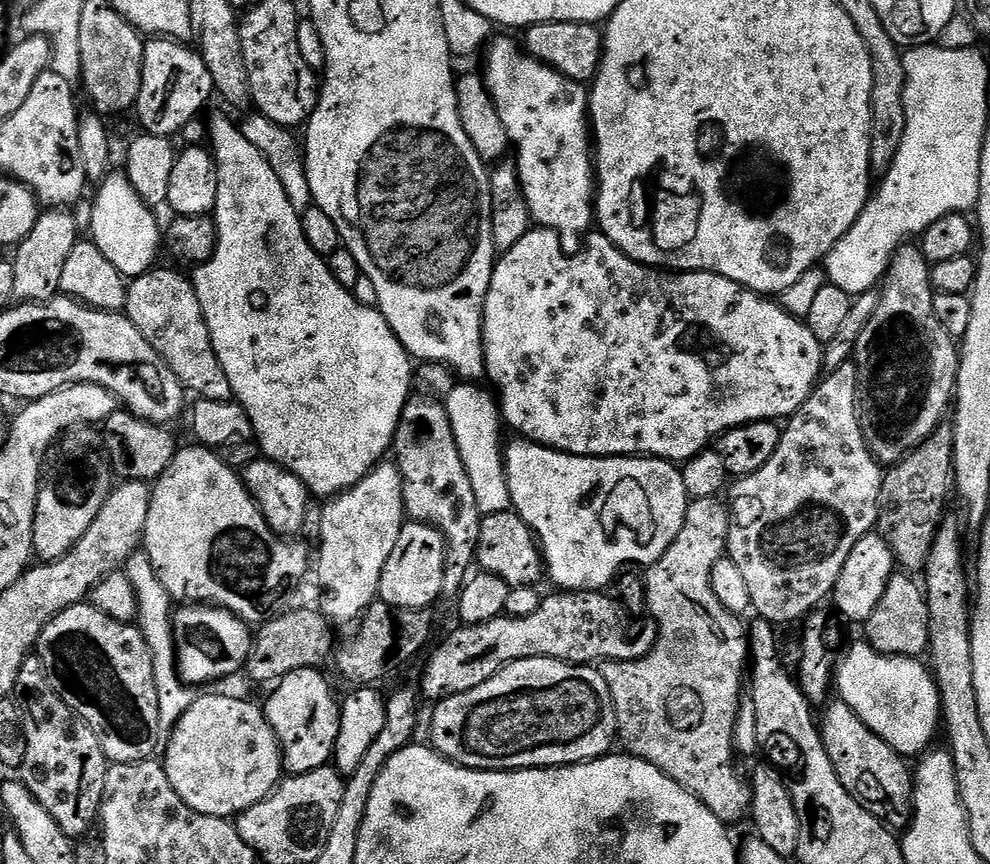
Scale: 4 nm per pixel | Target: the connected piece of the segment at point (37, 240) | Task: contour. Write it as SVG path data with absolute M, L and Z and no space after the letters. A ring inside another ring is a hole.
M62 208L41 211L34 230L30 230L30 234L26 234L26 238L21 240L15 249L17 252L12 265L16 300L26 304L45 304L46 301L61 295L62 270L66 266L66 258L70 258L70 250L74 250L76 243L78 233L71 211Z

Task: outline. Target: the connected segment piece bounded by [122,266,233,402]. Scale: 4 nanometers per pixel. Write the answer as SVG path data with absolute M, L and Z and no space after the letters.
M160 267L143 272L128 284L122 309L124 315L134 322L134 326L138 326L142 338L154 346L156 353L166 362L166 366L170 366L189 393L200 392L196 394L214 402L233 399L230 378L226 378L226 370L222 370L222 362L218 362L218 354L212 345L210 330L191 279L180 272Z

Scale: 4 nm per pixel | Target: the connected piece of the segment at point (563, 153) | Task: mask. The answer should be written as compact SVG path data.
M500 35L504 36L498 38L496 36L483 53L485 56L482 75L494 98L494 106L498 106L502 126L506 126L508 142L514 149L514 163L533 221L539 227L549 228L552 232L558 233L565 241L576 240L579 236L587 237L590 232L588 227L593 227L596 218L594 201L597 186L594 141L588 118L589 89L576 80L566 78L566 74L529 56L517 41L515 44L508 37L511 35Z

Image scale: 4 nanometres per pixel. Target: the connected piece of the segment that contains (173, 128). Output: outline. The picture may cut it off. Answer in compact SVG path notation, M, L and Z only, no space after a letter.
M152 38L145 43L144 61L142 62L142 86L138 90L134 116L140 119L145 133L150 136L166 136L169 138L183 133L188 123L195 121L203 110L204 103L214 96L210 70L206 70L206 62L200 57L199 51L187 43L171 38Z

